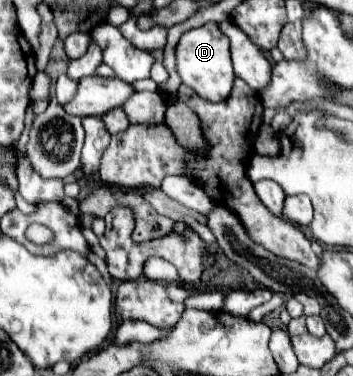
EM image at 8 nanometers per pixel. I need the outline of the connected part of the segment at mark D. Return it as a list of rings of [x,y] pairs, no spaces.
[[[209,22],[205,26],[187,30],[175,48],[175,56],[177,56],[177,74],[181,76],[183,84],[193,88],[201,98],[211,102],[221,102],[229,96],[235,74],[229,56],[229,40],[221,32],[217,22]]]

